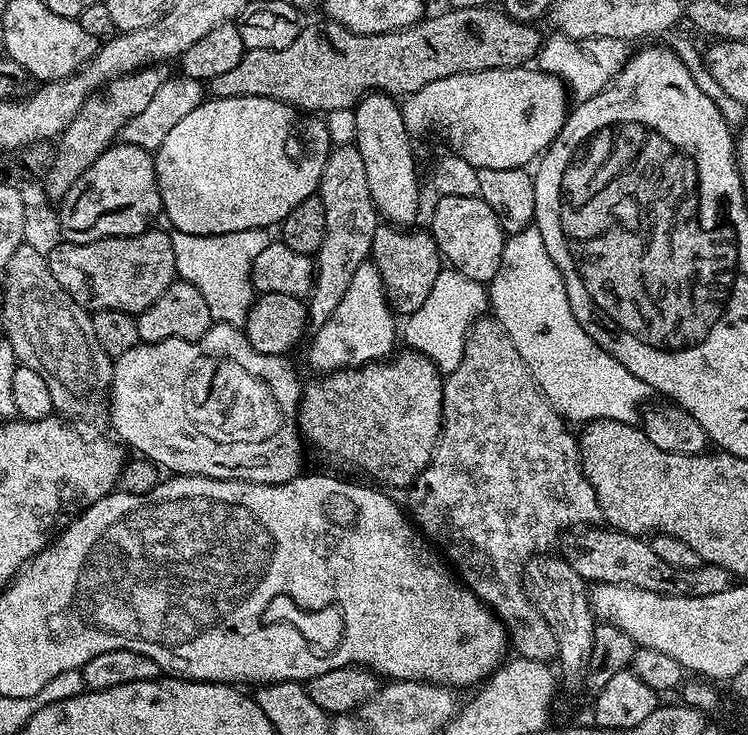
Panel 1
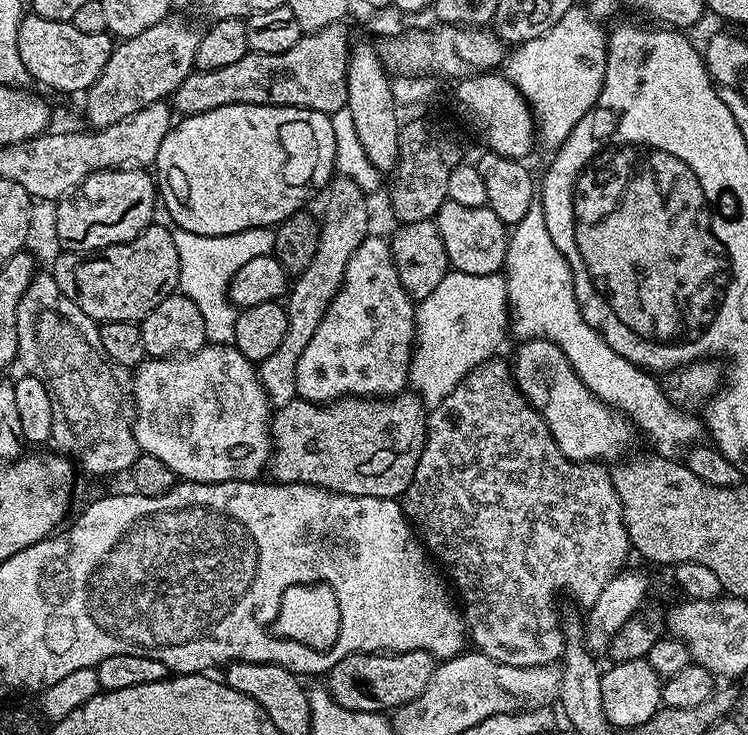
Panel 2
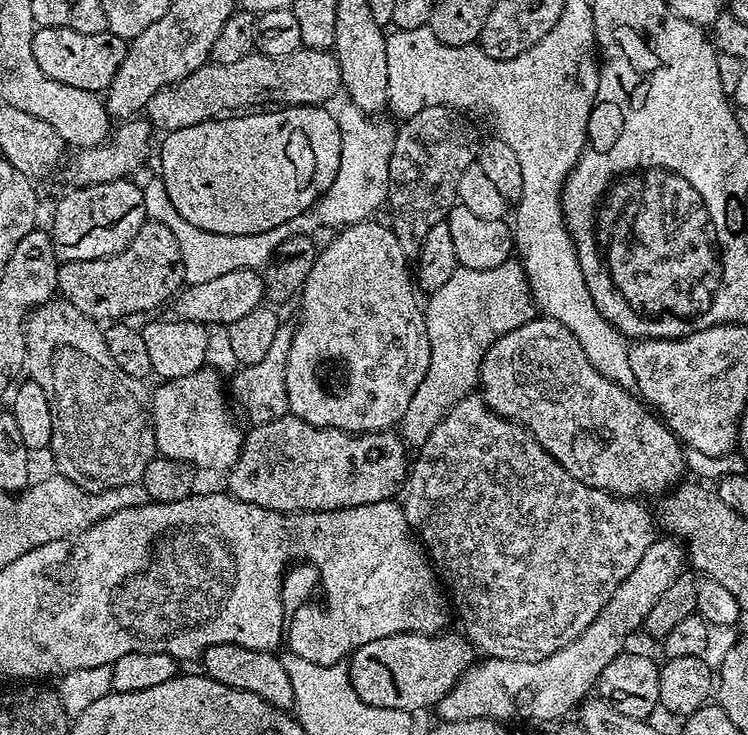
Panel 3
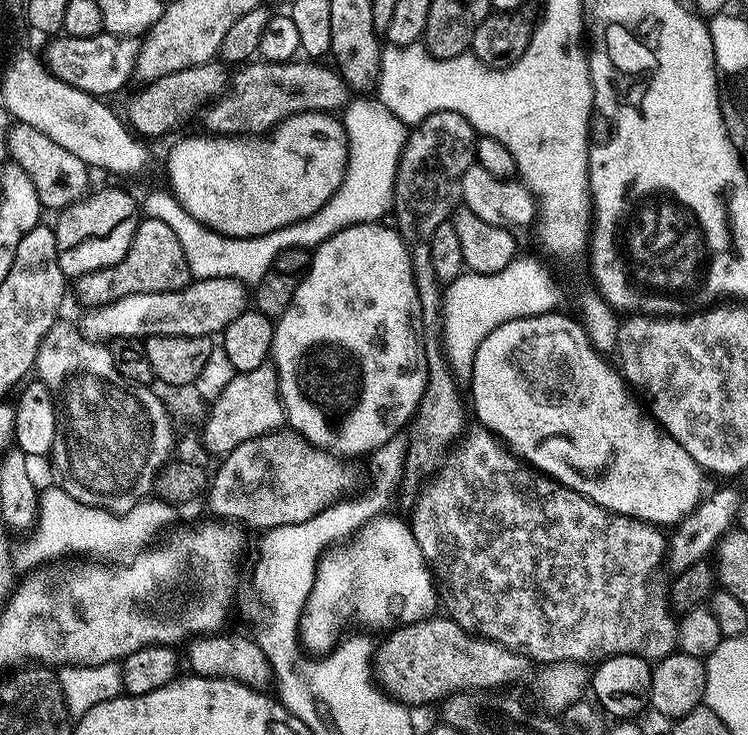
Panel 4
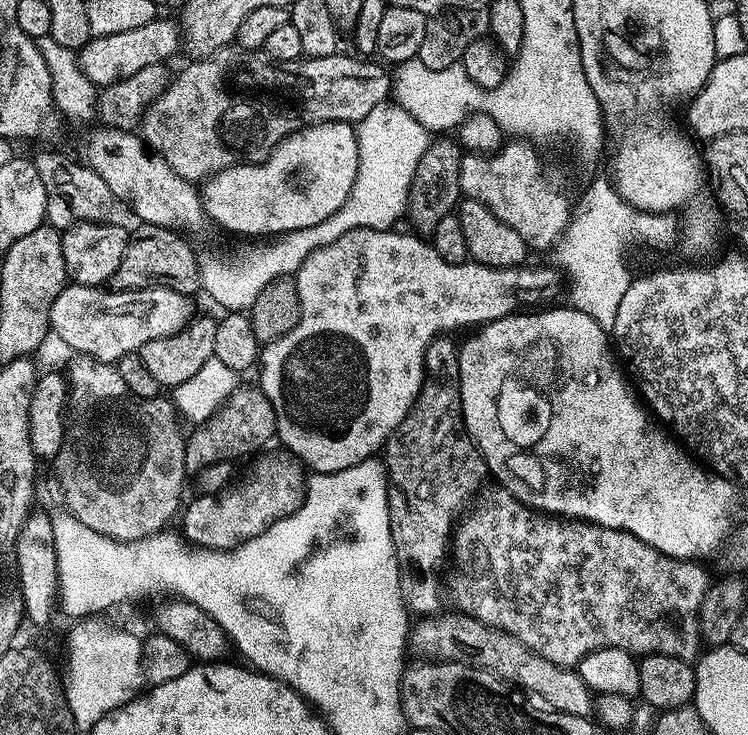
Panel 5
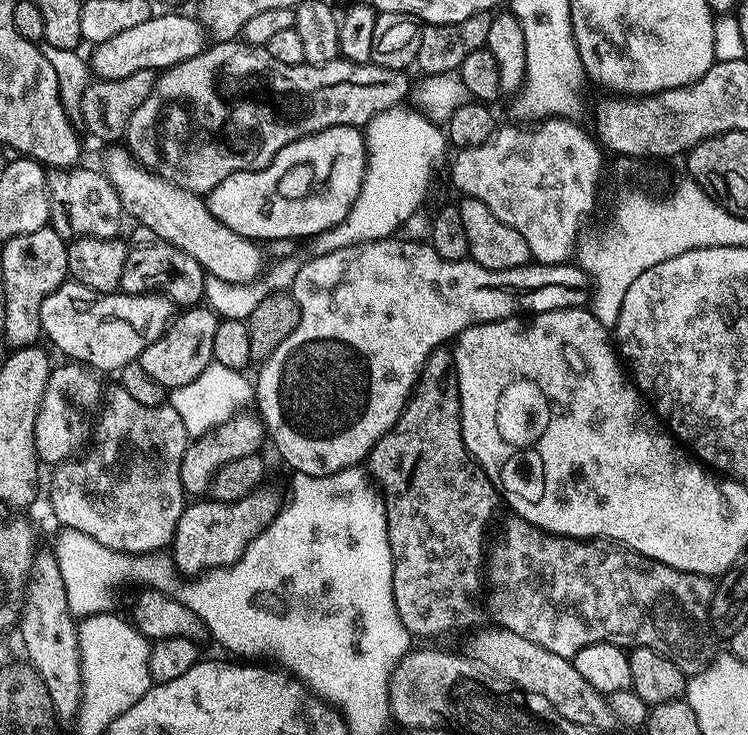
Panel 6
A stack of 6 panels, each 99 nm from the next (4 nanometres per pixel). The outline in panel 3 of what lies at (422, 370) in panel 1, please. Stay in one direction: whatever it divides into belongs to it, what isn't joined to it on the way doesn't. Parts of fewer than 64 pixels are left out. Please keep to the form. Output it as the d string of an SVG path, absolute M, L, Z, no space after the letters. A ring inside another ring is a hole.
M289 414L247 429L238 458L226 473L226 488L242 502L275 512L333 512L366 506L393 499L405 483L410 471L410 456L404 453L404 447L405 441L392 430L349 434L337 428L316 428L310 422Z

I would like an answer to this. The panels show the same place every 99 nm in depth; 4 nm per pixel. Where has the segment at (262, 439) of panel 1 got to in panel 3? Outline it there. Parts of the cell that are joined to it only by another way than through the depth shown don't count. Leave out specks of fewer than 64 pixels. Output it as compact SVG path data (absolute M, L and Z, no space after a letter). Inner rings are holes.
M205 366L194 374L186 374L186 378L163 381L153 396L151 393L152 429L159 455L181 460L197 470L205 468L220 474L234 466L240 453L242 428L240 432L232 417L226 384L220 380L221 373Z

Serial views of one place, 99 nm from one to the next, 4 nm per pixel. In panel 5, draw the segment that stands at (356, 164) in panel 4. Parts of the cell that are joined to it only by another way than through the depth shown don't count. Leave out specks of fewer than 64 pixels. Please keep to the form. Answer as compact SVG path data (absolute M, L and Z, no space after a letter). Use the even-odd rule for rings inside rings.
M395 102L376 104L366 118L362 118L355 125L356 141L358 142L358 174L354 178L354 186L350 190L350 198L330 214L330 218L318 222L318 226L306 226L306 230L294 230L285 232L267 242L240 242L244 244L232 244L229 248L220 248L217 252L208 252L199 257L200 262L200 286L201 289L216 304L221 304L228 312L244 312L251 309L254 298L262 294L262 286L279 276L294 274L322 246L342 238L350 230L359 228L373 228L374 230L389 231L393 226L405 219L407 210L407 198L410 194L411 180L414 178L415 168L422 161L422 156L430 143L430 133L406 110L402 110Z

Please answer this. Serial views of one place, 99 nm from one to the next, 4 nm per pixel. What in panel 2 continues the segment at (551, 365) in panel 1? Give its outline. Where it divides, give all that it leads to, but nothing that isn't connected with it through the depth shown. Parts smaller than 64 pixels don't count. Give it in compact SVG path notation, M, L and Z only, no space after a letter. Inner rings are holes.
M532 203L526 210L526 218L518 222L508 238L502 275L506 282L510 332L521 341L549 340L566 354L570 366L582 378L582 382L603 404L624 413L641 433L656 443L655 451L670 460L680 460L687 449L697 443L702 432L699 419L687 416L668 399L667 392L655 375L634 366L622 354L606 346L606 338L598 334L580 313L578 298L574 294L574 278L562 250L554 246L550 230L546 230L544 209ZM657 380L657 382L656 382ZM644 431L644 432L643 432Z

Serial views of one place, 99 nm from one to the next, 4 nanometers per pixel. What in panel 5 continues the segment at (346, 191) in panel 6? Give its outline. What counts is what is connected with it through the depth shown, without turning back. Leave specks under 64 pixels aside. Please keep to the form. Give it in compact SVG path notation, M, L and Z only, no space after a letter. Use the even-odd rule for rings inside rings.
M322 122L321 124L311 124L309 128L298 130L290 134L280 145L268 155L261 164L236 164L233 168L224 168L221 172L215 172L207 177L202 184L202 199L204 202L204 214L209 221L221 224L228 232L241 232L244 238L275 238L285 232L294 230L306 230L306 226L318 226L318 222L330 218L346 198L350 198L350 190L354 186L354 178L358 174L358 142L356 141L356 129L353 125L342 122Z

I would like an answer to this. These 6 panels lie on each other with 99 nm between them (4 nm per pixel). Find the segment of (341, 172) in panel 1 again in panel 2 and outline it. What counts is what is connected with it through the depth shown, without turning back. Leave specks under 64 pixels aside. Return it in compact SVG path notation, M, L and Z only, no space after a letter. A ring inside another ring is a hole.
M337 175L329 183L324 198L324 216L322 215L320 220L318 250L314 250L314 258L310 261L310 266L306 266L306 270L302 270L291 281L290 291L286 296L288 309L286 335L282 337L278 350L274 350L270 358L261 360L258 364L260 381L273 409L286 406L286 402L297 399L298 358L302 358L302 353L309 345L310 338L314 338L330 302L334 302L344 281L346 266L350 266L350 258L354 258L354 250L358 250L358 246L362 246L362 242L370 235L369 197L349 176Z

